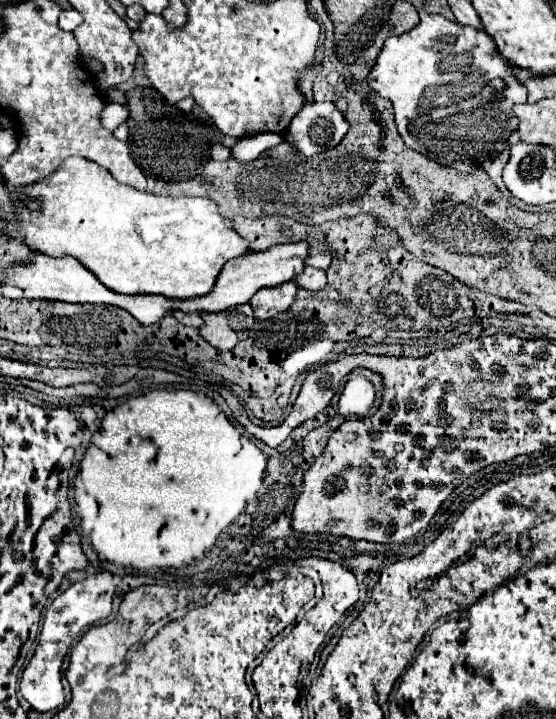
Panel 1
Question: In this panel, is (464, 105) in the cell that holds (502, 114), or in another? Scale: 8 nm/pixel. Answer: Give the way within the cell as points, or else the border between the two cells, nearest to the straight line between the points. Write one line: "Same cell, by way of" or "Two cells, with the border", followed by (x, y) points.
Same cell, by way of (487, 107)

